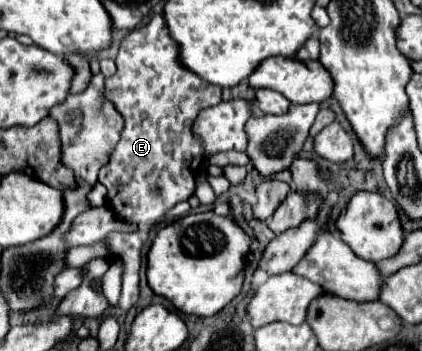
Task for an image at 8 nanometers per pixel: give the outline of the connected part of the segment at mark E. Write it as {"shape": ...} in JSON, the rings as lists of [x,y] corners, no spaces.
{"shape":[[[154,18],[144,24],[138,30],[132,30],[120,44],[120,52],[116,58],[116,74],[106,78],[106,88],[104,96],[114,104],[114,108],[122,114],[124,118],[124,128],[120,132],[120,140],[116,142],[114,150],[108,156],[108,162],[100,168],[98,182],[102,182],[108,188],[106,204],[112,210],[114,218],[126,224],[136,224],[136,232],[110,232],[106,236],[108,242],[108,252],[110,260],[120,260],[124,266],[122,274],[122,294],[120,294],[120,308],[128,312],[140,296],[138,282],[140,282],[140,264],[142,264],[142,244],[148,238],[148,232],[154,224],[158,224],[164,214],[174,208],[178,202],[188,200],[194,194],[196,178],[198,178],[198,168],[202,166],[204,160],[204,150],[200,150],[200,142],[192,136],[192,122],[196,114],[208,106],[214,106],[222,100],[222,88],[212,86],[210,82],[204,82],[200,76],[192,74],[190,70],[184,70],[178,60],[178,46],[168,38],[168,30],[164,26],[162,18]]]}

